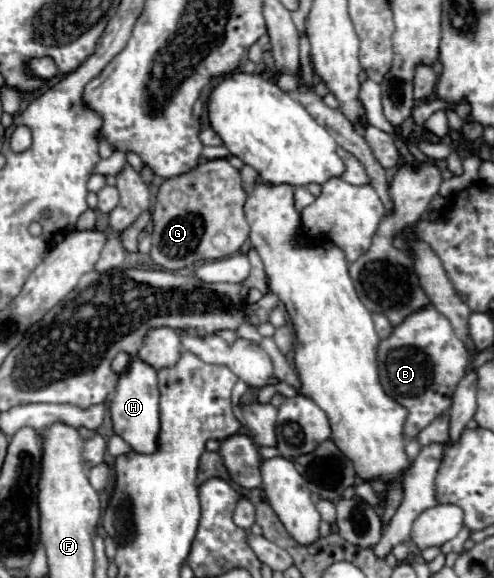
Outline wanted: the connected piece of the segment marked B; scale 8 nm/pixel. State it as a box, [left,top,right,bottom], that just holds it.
[378,304,470,440]

